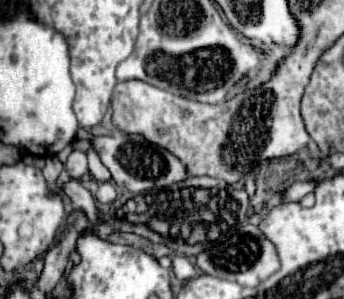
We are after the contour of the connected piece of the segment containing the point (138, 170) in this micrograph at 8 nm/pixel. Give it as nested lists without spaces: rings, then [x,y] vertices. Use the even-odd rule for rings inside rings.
[[[84,131],[86,137],[80,139],[90,139],[94,149],[98,151],[102,163],[110,169],[112,179],[120,189],[128,189],[132,193],[148,191],[154,187],[168,187],[172,183],[186,181],[190,177],[188,169],[182,165],[178,157],[174,157],[168,149],[160,149],[158,145],[146,141],[142,135],[100,135],[94,137],[88,131]]]

